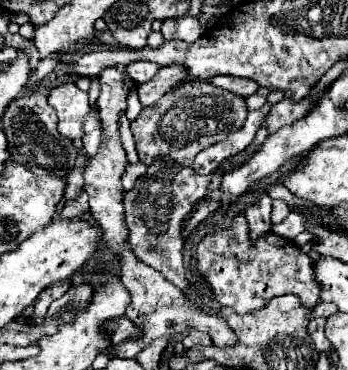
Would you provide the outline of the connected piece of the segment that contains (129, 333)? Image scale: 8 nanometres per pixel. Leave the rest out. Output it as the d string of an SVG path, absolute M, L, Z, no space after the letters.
M119 317L115 319L115 331L111 335L111 345L119 345L121 341L125 339L133 339L133 337L139 337L139 331L135 329L135 325L127 319L127 317Z

